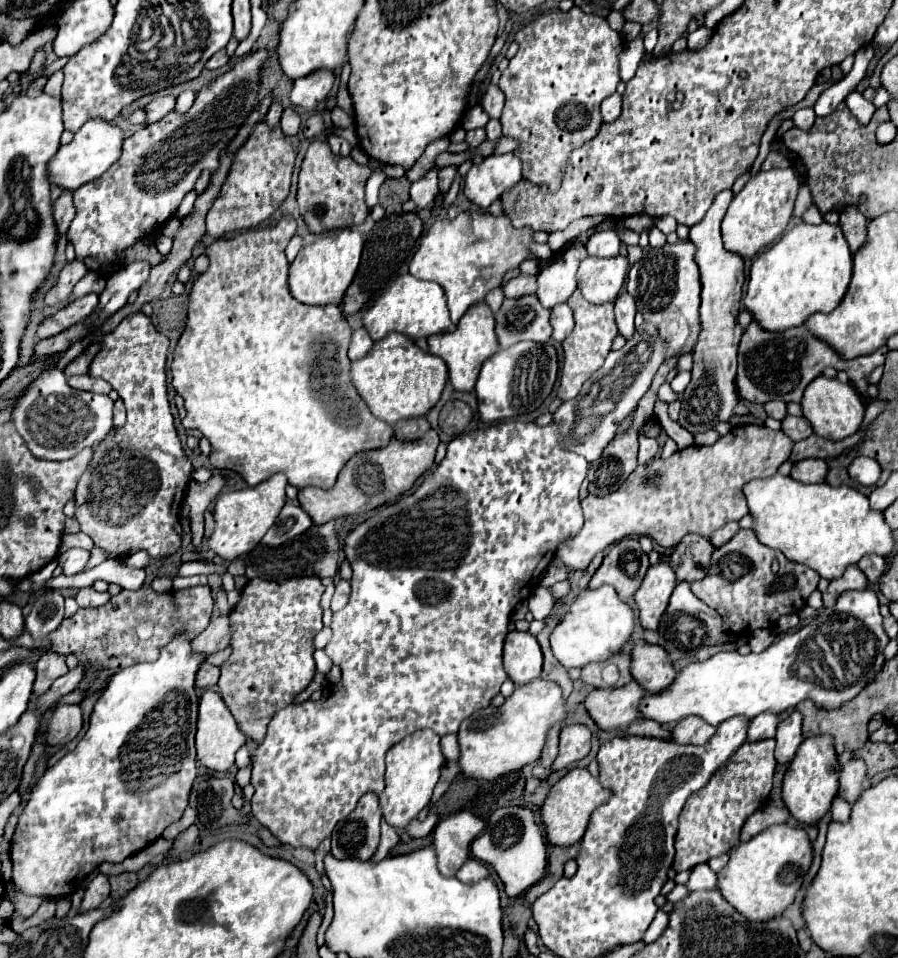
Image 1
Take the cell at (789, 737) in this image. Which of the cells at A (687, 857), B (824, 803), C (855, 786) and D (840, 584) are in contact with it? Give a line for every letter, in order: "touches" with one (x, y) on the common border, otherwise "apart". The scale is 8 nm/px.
A: touches (774, 750)
B: touches (796, 751)
C: apart
D: apart

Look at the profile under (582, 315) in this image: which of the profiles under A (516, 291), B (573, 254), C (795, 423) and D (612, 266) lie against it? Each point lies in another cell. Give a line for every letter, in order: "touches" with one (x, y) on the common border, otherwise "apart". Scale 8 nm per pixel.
A: apart
B: touches (571, 295)
C: apart
D: touches (590, 301)

